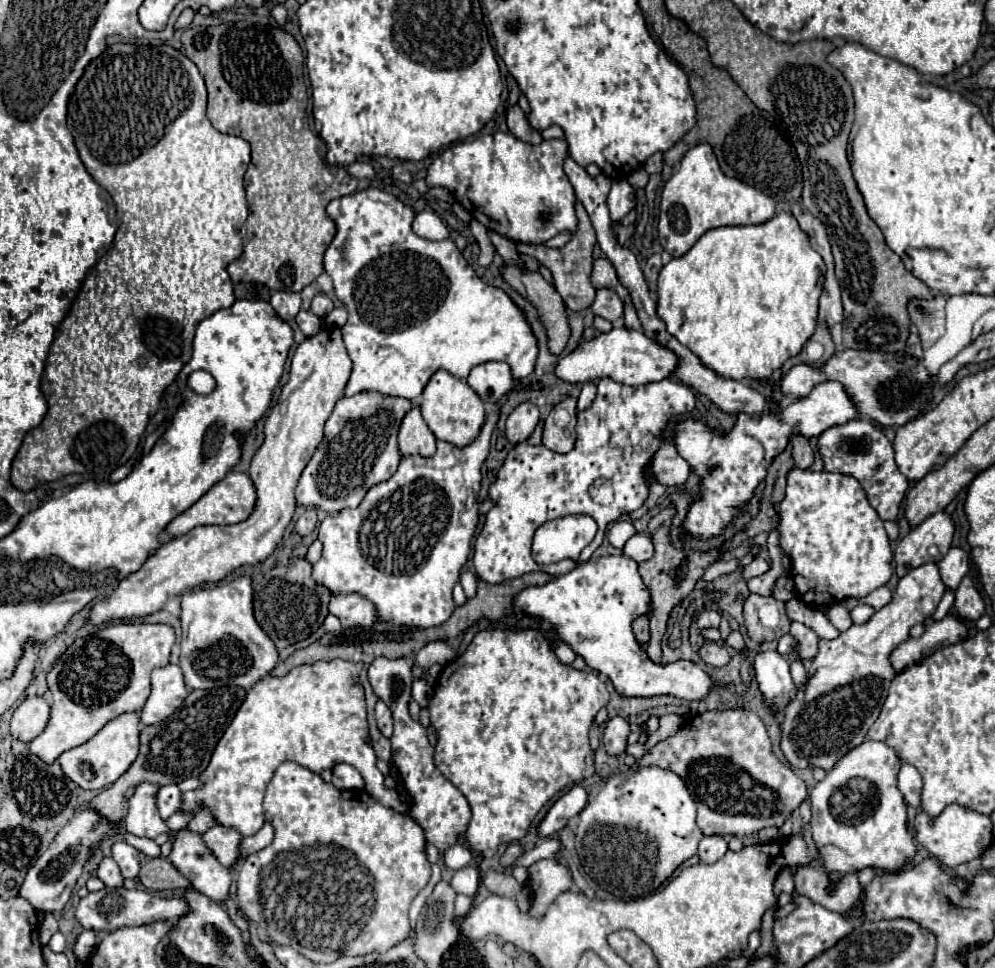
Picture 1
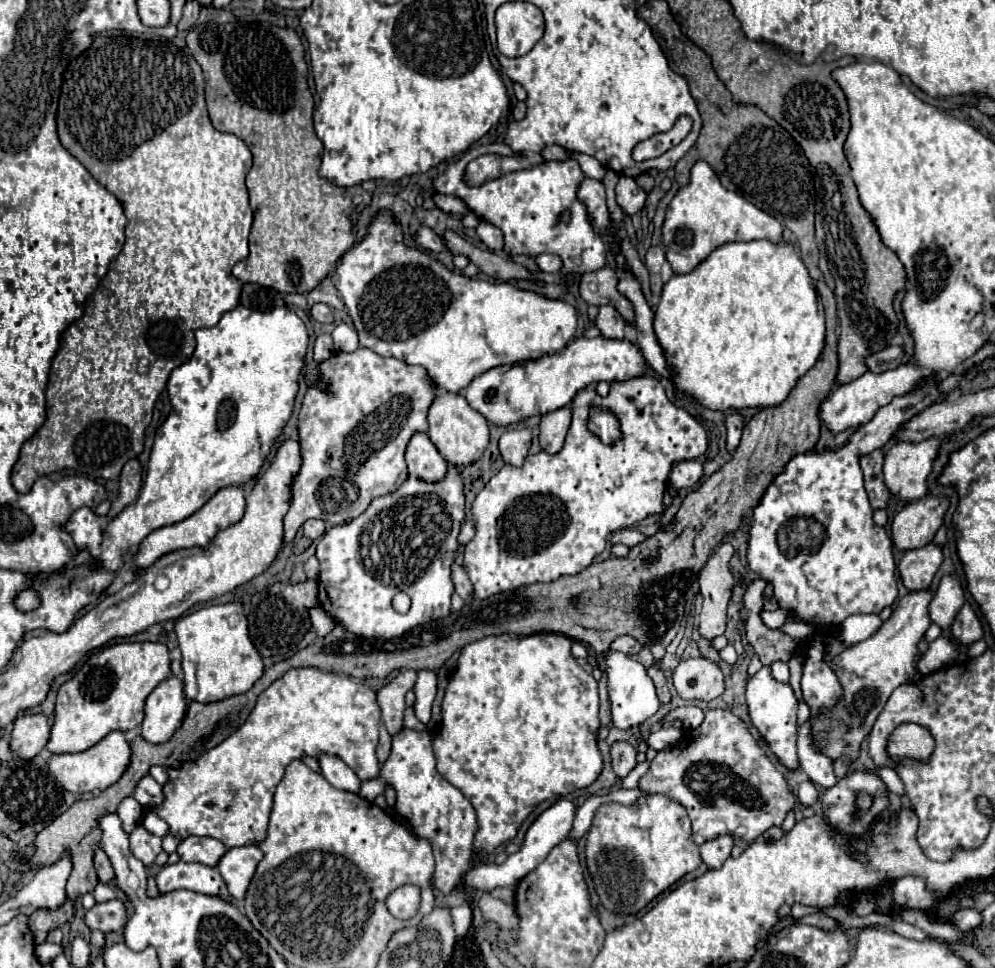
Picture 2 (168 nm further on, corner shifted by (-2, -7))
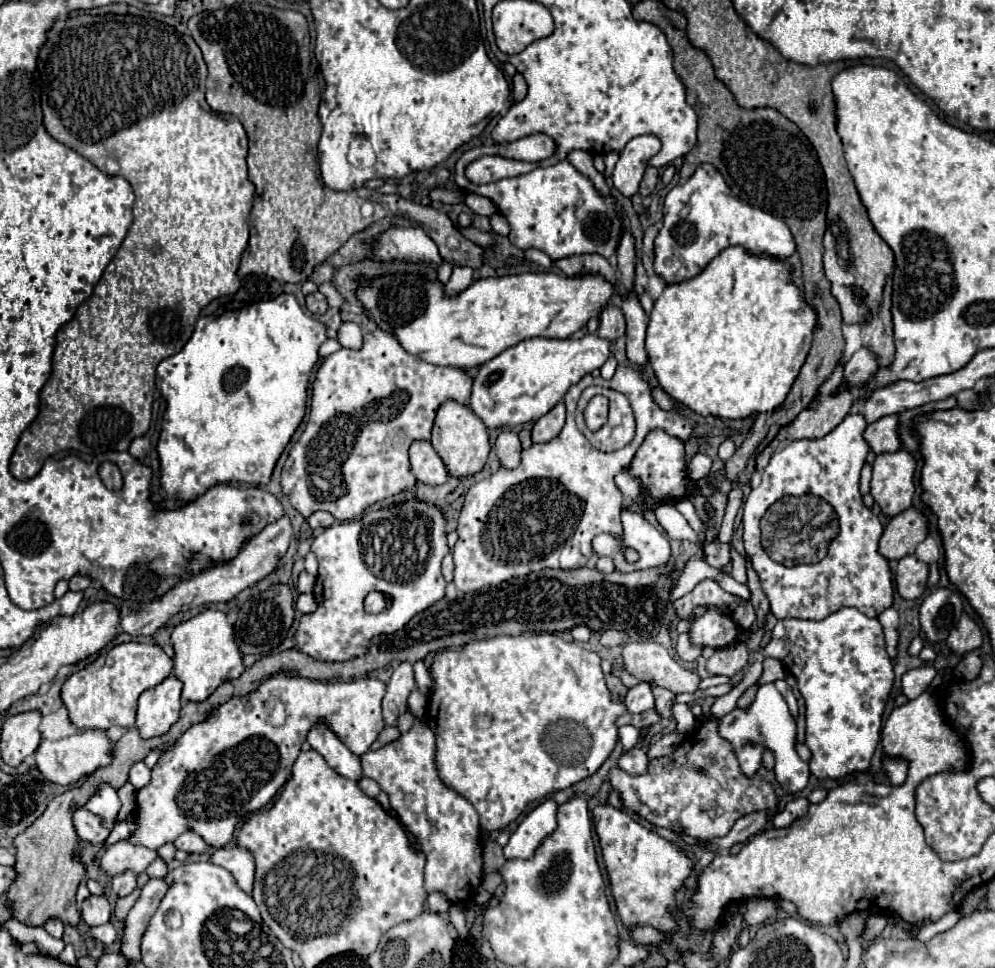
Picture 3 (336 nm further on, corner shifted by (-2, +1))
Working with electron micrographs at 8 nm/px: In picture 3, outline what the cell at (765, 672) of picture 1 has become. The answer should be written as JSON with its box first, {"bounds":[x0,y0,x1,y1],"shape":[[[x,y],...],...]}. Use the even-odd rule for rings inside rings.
{"bounds":[719,684,809,792],"shape":[[[761,684],[757,688],[757,696],[747,710],[735,708],[727,716],[721,718],[719,734],[731,742],[735,754],[739,758],[741,770],[751,776],[761,766],[761,752],[763,746],[769,746],[775,752],[775,776],[783,788],[797,792],[807,786],[809,780],[809,766],[797,756],[795,752],[795,718],[789,712],[789,706],[775,684]]]}

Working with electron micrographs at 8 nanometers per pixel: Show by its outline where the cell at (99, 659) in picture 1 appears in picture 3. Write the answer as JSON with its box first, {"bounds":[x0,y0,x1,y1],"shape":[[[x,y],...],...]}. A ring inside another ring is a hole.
{"bounds":[61,642,173,730],"shape":[[[127,642],[101,654],[83,670],[75,672],[61,690],[61,700],[67,708],[69,720],[77,730],[109,730],[111,726],[131,728],[137,714],[137,698],[147,690],[163,682],[173,670],[173,660],[157,644]],[[105,658],[113,660],[113,666],[105,666]]]}

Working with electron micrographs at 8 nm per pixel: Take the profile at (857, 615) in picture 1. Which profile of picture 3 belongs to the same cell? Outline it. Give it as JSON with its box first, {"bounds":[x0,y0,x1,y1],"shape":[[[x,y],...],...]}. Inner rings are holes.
{"bounds":[763,608,893,780],"shape":[[[841,608],[839,612],[827,616],[825,620],[779,620],[773,628],[773,638],[763,650],[765,656],[779,658],[797,678],[799,692],[805,700],[805,744],[811,750],[809,768],[819,780],[843,778],[853,772],[865,772],[871,766],[871,756],[879,742],[881,716],[885,700],[889,698],[893,686],[893,666],[885,652],[883,626],[877,618],[869,618],[857,608]]]}

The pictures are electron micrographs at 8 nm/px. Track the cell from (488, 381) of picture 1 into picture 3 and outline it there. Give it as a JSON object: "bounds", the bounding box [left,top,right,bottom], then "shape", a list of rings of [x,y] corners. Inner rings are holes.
{"bounds":[471,334,611,428],"shape":[[[585,334],[581,340],[529,338],[481,364],[473,378],[471,410],[489,428],[513,428],[547,414],[585,374],[599,370],[611,354],[611,342]]]}

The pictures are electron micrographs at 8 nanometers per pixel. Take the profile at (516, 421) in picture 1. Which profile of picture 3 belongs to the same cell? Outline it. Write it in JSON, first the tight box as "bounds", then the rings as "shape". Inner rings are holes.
{"bounds":[495,428,521,468],"shape":[[[505,428],[495,442],[497,456],[505,468],[517,468],[521,464],[521,440],[517,430]]]}

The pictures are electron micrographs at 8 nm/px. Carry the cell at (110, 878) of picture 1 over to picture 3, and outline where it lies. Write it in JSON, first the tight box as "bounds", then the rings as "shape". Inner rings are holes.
{"bounds":[73,808,109,846],"shape":[[[79,808],[75,812],[73,824],[75,824],[75,830],[77,830],[79,838],[89,842],[89,844],[95,844],[95,846],[103,846],[107,836],[109,836],[109,830],[101,826],[99,816],[91,814],[87,808]]]}

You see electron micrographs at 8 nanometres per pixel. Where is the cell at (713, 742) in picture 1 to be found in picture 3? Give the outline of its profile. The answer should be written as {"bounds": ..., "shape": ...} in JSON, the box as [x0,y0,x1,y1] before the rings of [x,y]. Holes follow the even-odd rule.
{"bounds":[609,718,779,840],"shape":[[[719,718],[705,720],[695,732],[685,736],[685,742],[679,744],[677,750],[671,752],[669,756],[659,756],[651,760],[645,774],[631,776],[619,768],[613,768],[609,772],[609,780],[611,780],[611,786],[621,792],[621,798],[627,810],[643,816],[651,824],[657,824],[677,834],[687,834],[699,840],[709,840],[709,836],[725,836],[741,816],[747,816],[751,812],[763,810],[767,812],[767,816],[775,816],[777,802],[779,802],[773,786],[767,780],[763,780],[759,774],[753,774],[753,776],[743,774],[743,770],[739,768],[737,756],[733,752],[733,746],[719,734]],[[689,738],[693,738],[691,746],[689,746]],[[711,808],[715,808],[715,814],[705,814]]]}

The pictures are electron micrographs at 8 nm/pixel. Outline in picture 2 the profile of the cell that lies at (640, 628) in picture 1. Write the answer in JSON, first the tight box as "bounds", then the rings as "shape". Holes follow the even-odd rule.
{"bounds":[611,636,641,656],"shape":[[[619,636],[619,638],[615,638],[615,640],[611,642],[611,648],[613,648],[615,652],[623,652],[623,654],[627,654],[627,656],[633,656],[633,654],[639,654],[641,644],[639,644],[635,638],[631,638],[631,636]]]}

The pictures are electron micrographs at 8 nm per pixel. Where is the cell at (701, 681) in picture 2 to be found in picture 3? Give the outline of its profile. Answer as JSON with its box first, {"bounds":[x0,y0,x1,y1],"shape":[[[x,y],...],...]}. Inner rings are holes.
{"bounds":[623,642,701,694],"shape":[[[631,642],[623,648],[623,664],[639,680],[653,682],[673,694],[693,694],[699,690],[701,676],[689,670],[657,642]]]}

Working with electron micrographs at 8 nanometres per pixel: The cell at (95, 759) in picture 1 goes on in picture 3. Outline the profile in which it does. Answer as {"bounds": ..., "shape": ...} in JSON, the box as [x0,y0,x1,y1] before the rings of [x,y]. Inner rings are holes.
{"bounds":[35,730,113,784],"shape":[[[83,730],[55,742],[43,740],[35,752],[35,762],[39,772],[53,784],[73,784],[85,776],[91,776],[91,772],[111,764],[111,756],[113,756],[113,742],[107,738],[103,730]]]}

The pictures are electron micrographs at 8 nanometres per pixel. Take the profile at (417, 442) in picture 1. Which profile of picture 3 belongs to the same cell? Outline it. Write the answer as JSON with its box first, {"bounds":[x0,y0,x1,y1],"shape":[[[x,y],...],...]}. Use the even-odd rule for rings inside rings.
{"bounds":[409,440,449,486],"shape":[[[415,440],[409,448],[409,460],[411,460],[411,472],[419,482],[431,486],[447,482],[449,472],[431,442]]]}

